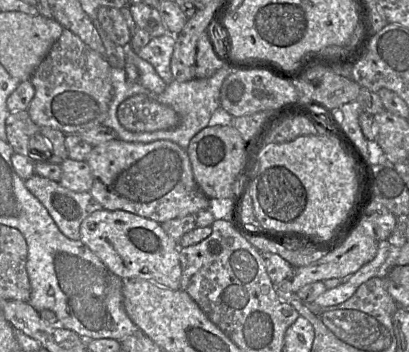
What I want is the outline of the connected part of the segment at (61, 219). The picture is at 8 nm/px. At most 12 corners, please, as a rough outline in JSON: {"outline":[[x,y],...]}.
{"outline":[[36,174],[24,183],[59,230],[80,240],[83,220],[103,209],[75,192]]}

